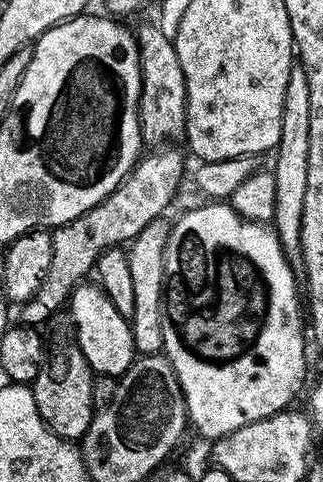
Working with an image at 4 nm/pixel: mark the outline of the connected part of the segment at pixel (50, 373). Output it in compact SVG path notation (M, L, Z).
M65 333L58 335L47 349L47 364L43 371L39 371L37 378L31 382L33 398L35 399L35 407L39 407L39 415L45 420L47 426L52 433L65 438L66 441L74 443L80 442L84 437L87 427L91 427L95 406L93 404L93 378L95 374L93 368L87 363L87 359L83 355L80 346L72 336L69 337Z

